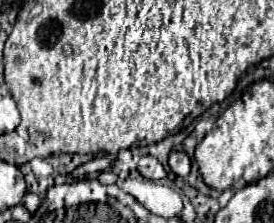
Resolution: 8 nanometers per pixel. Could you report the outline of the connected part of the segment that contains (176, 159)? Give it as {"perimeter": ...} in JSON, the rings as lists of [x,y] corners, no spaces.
{"perimeter":[[[174,151],[174,153],[170,153],[168,165],[170,165],[170,169],[172,169],[178,177],[186,177],[186,175],[190,173],[190,157],[188,157],[184,151]]]}

